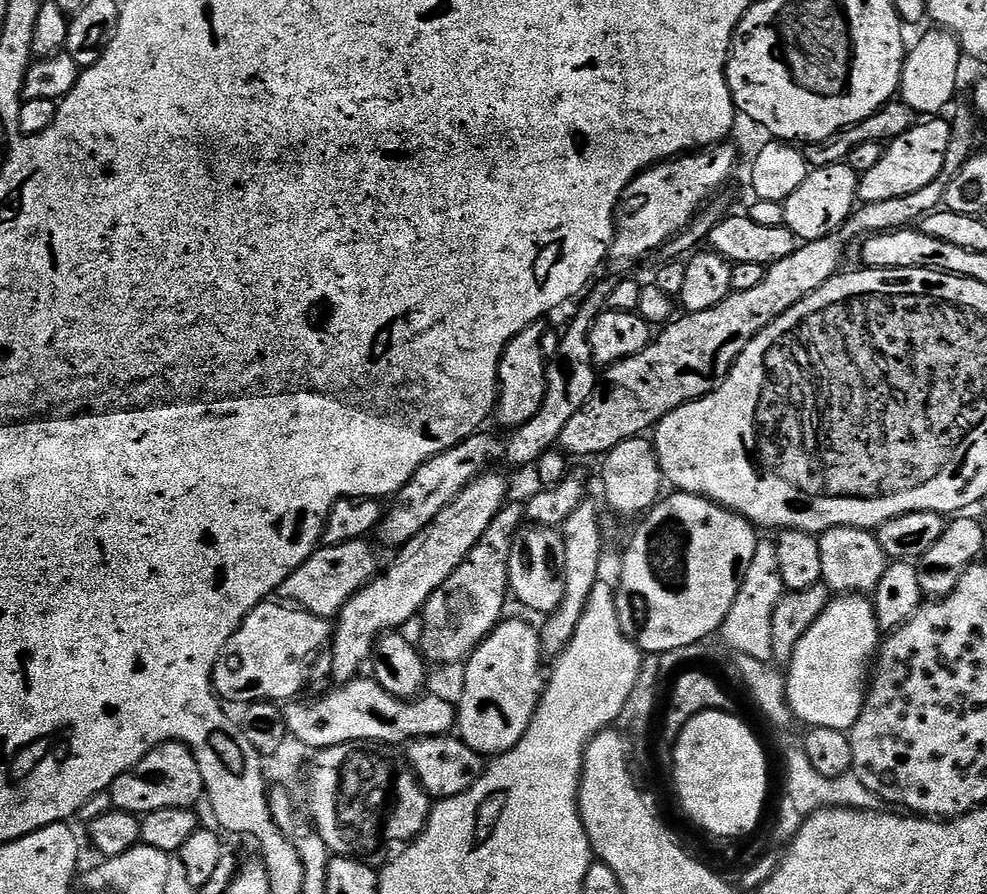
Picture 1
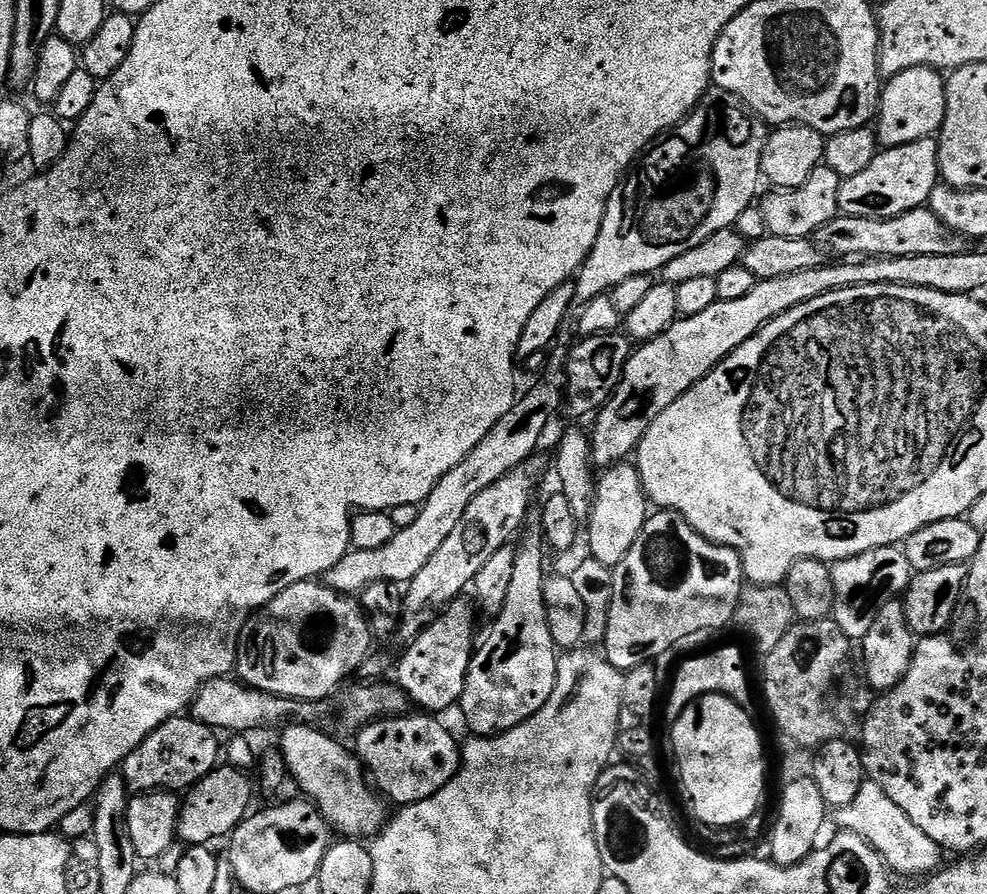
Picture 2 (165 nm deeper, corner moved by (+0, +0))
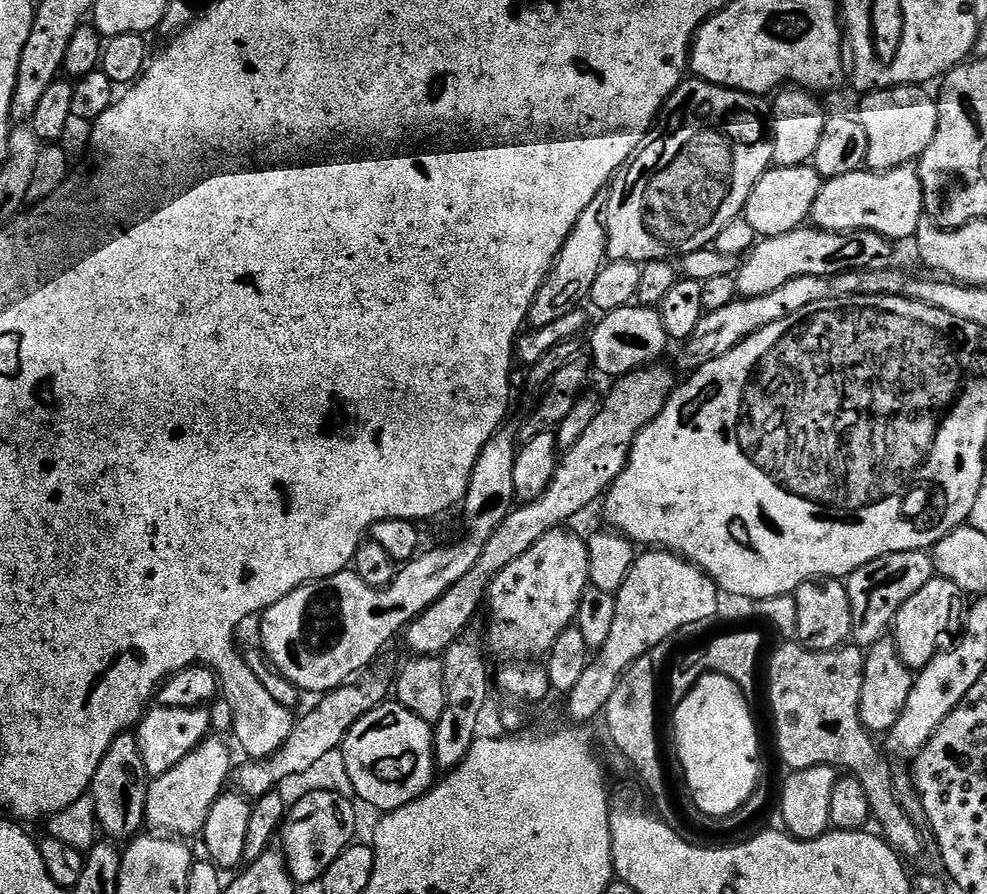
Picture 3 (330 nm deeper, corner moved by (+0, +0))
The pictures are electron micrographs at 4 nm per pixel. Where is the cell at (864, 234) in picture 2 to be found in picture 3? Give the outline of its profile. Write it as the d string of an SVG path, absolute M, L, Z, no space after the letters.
M815 226L796 228L790 234L778 234L777 236L763 237L752 251L743 257L735 275L736 290L741 297L761 296L778 290L778 286L786 286L794 278L803 276L840 276L843 272L866 272L880 270L892 256L893 241L887 240L882 234L870 230L858 230L857 232L824 232Z

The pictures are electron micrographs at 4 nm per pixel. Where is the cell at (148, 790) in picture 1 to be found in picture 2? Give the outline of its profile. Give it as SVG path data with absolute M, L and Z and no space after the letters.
M181 714L173 720L167 720L165 724L158 726L158 730L151 732L124 760L122 775L129 793L180 794L194 787L218 766L222 756L222 740L220 742L219 738L221 739L213 729L192 719L191 715Z

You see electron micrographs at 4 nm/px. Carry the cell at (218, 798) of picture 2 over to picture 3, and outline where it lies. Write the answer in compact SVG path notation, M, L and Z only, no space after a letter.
M372 672L359 677L360 684L349 682L333 688L327 693L304 717L297 719L292 726L290 738L275 756L266 760L249 759L235 769L234 784L240 795L247 796L249 801L255 802L268 792L276 790L284 778L294 774L303 774L330 751L339 749L344 743L346 734L370 710L374 710L379 704L385 703L390 696L390 676L384 672Z

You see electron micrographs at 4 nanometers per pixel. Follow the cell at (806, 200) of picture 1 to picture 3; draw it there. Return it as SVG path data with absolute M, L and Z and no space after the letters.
M811 163L785 168L773 166L766 174L762 174L762 178L758 178L754 190L750 190L750 198L742 213L743 218L750 222L750 226L754 226L757 237L790 234L794 229L805 227L809 223L821 183L818 170Z

